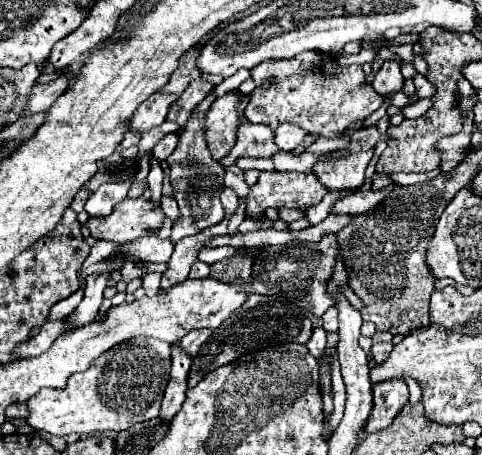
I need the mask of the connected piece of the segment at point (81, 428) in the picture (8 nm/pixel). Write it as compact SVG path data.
M151 338L127 340L127 342L117 344L115 348L107 350L103 356L99 356L99 358L91 364L89 370L71 374L69 380L67 380L67 388L63 388L63 390L59 390L59 388L43 388L43 390L39 390L39 394L27 402L27 404L29 404L29 410L31 410L31 414L27 416L27 422L29 422L35 430L45 430L45 432L55 434L55 436L67 436L67 434L91 436L91 434L95 434L95 432L121 432L121 430L127 430L127 428L131 428L135 422L147 422L147 420L153 420L153 418L159 416L159 406L161 406L163 394L165 394L165 388L167 388L167 382L169 382L169 372L171 372L171 344L161 342L161 340L151 340Z

